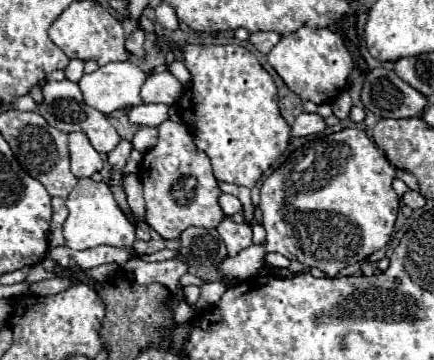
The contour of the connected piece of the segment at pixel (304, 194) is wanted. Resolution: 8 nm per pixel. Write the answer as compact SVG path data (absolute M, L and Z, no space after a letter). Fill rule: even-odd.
M343 129L333 135L323 135L307 141L303 147L293 151L285 163L275 169L261 185L259 209L263 215L263 227L267 231L267 241L263 245L251 245L237 253L235 257L225 257L217 271L223 281L245 281L255 277L265 263L267 251L277 251L287 259L297 259L305 267L317 267L327 277L335 277L341 269L367 259L373 251L387 245L399 211L399 197L391 187L395 177L393 165L387 161L385 153L375 147L375 143L359 129Z

